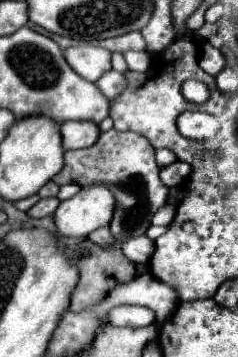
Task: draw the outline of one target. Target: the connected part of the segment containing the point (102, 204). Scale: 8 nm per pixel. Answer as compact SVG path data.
M86 185L72 199L58 205L54 223L60 237L88 237L92 231L110 225L116 199L108 185Z

